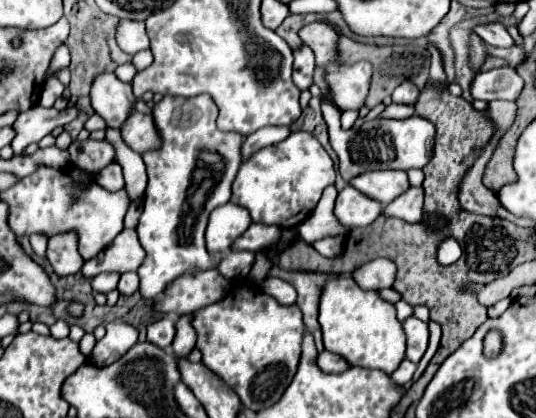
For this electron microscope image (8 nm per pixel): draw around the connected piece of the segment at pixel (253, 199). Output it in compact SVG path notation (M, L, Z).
M294 131L282 143L260 149L240 165L230 201L246 207L254 223L292 229L308 219L308 213L318 205L322 191L334 183L334 173L334 161L318 139L306 131Z

